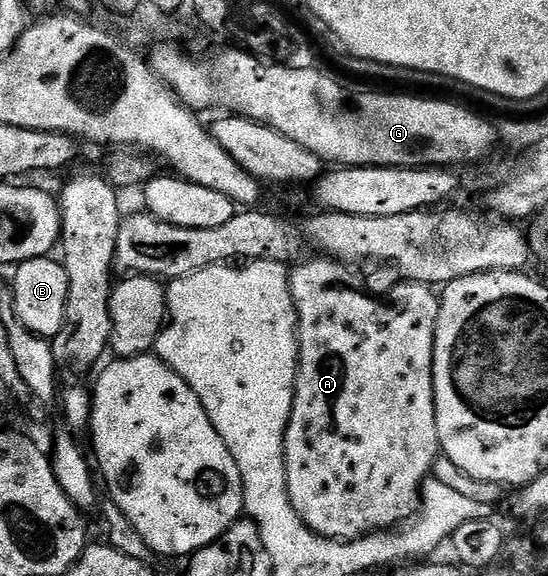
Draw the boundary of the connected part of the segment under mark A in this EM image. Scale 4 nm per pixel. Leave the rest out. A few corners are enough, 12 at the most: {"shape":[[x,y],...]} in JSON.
{"shape":[[289,272],[287,492],[311,532],[408,523],[441,454],[441,303]]}

